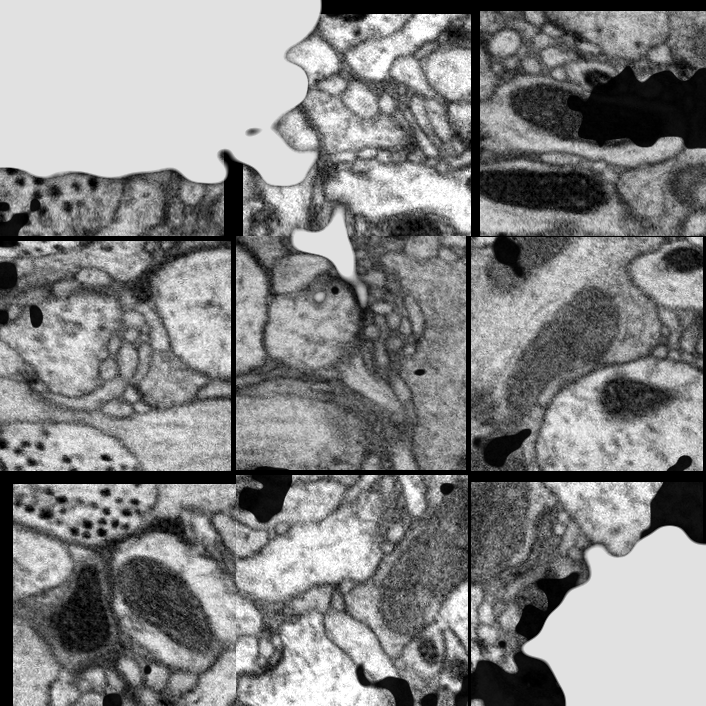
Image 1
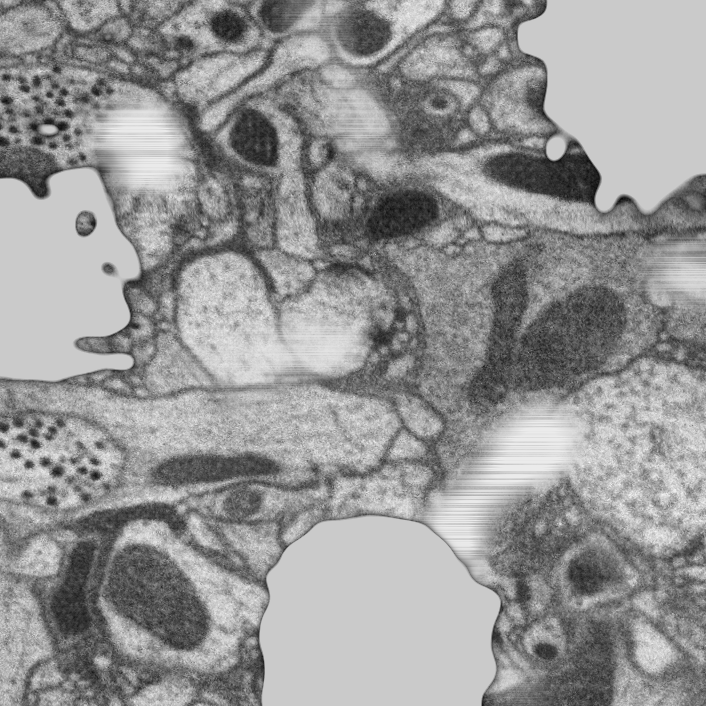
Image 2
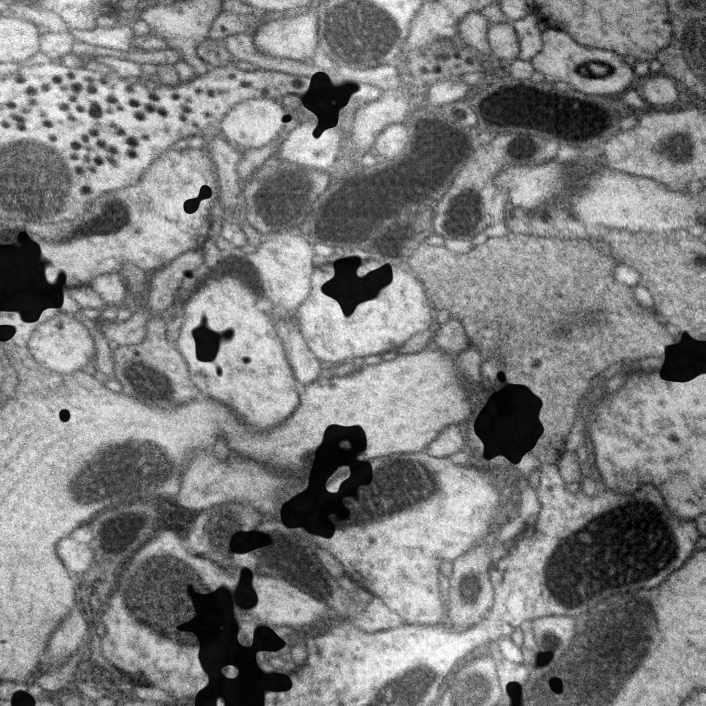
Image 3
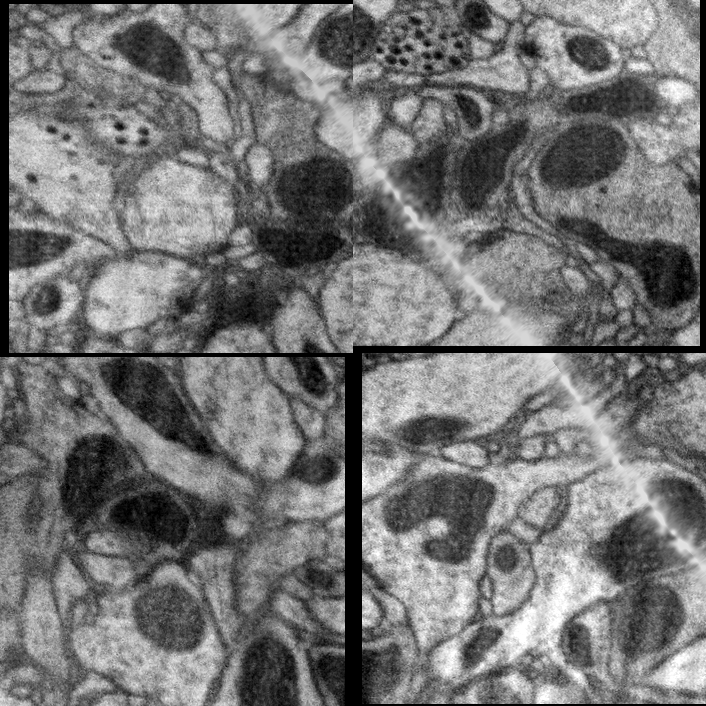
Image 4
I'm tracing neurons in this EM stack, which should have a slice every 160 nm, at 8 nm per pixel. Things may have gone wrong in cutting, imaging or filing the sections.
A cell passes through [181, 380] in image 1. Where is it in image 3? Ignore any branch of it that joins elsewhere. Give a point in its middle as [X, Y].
[156, 372]

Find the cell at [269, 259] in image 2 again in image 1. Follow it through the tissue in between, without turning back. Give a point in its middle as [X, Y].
[294, 274]

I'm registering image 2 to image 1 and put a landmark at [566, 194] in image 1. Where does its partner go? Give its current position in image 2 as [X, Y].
[562, 181]

